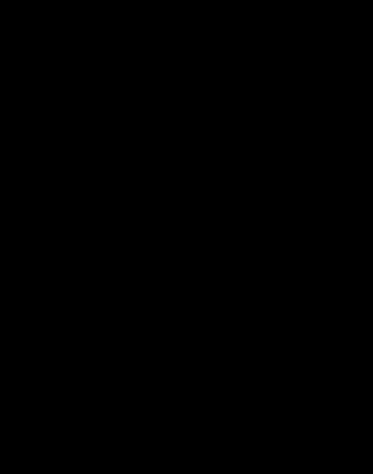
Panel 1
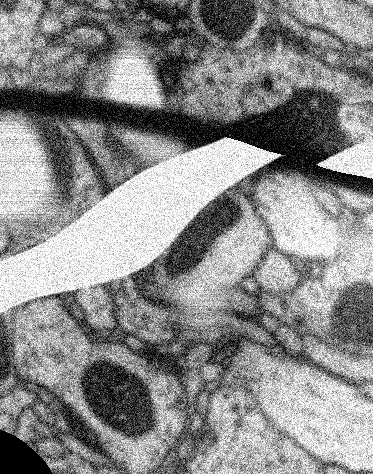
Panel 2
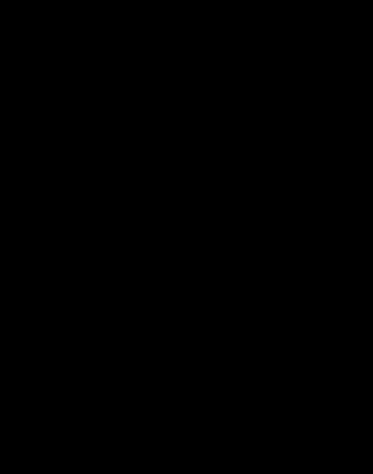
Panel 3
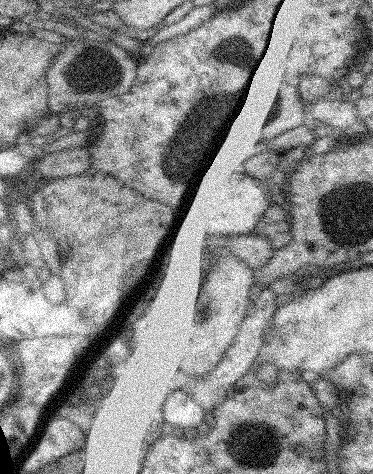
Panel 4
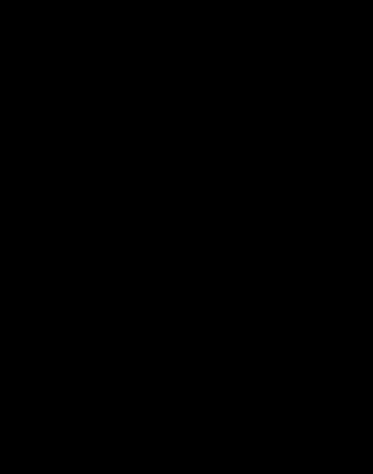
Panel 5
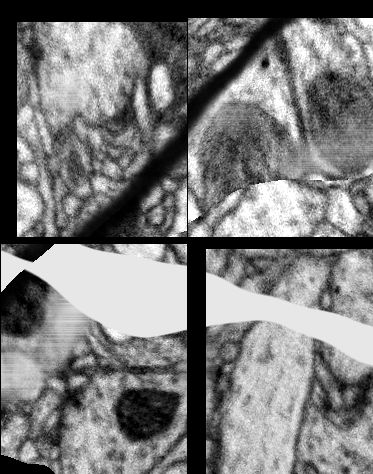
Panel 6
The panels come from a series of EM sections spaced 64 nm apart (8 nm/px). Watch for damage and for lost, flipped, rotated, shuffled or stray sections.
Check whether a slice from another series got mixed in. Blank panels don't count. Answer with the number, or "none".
none

